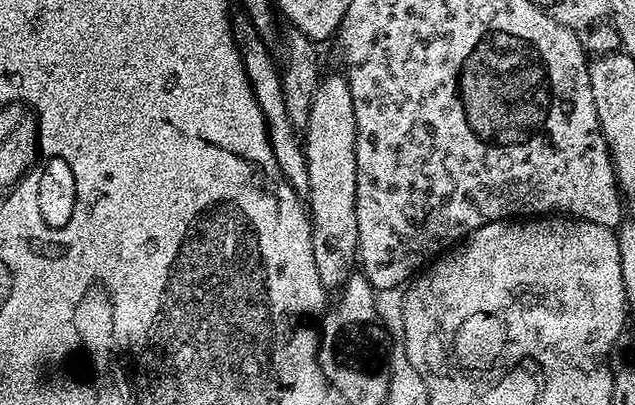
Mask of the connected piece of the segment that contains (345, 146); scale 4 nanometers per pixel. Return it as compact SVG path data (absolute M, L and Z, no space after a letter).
M323 75L318 82L316 98L313 99L313 112L309 118L309 126L304 134L306 149L306 165L308 166L308 215L310 217L310 233L312 234L312 258L316 258L316 270L320 274L323 289L341 289L342 285L355 271L358 258L358 223L356 222L356 114L352 102L352 90L348 86L345 75Z

